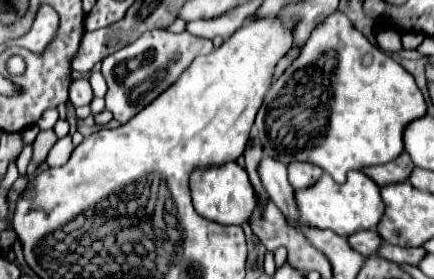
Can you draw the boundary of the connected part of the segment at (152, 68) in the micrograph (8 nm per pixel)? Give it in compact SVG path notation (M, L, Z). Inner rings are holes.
M146 31L134 43L126 45L124 49L108 55L102 59L102 75L108 83L106 93L106 109L114 115L118 123L126 123L138 111L142 111L152 99L162 95L174 81L186 71L188 63L204 53L214 49L210 39L192 37L188 31L184 33L170 33L170 31Z

